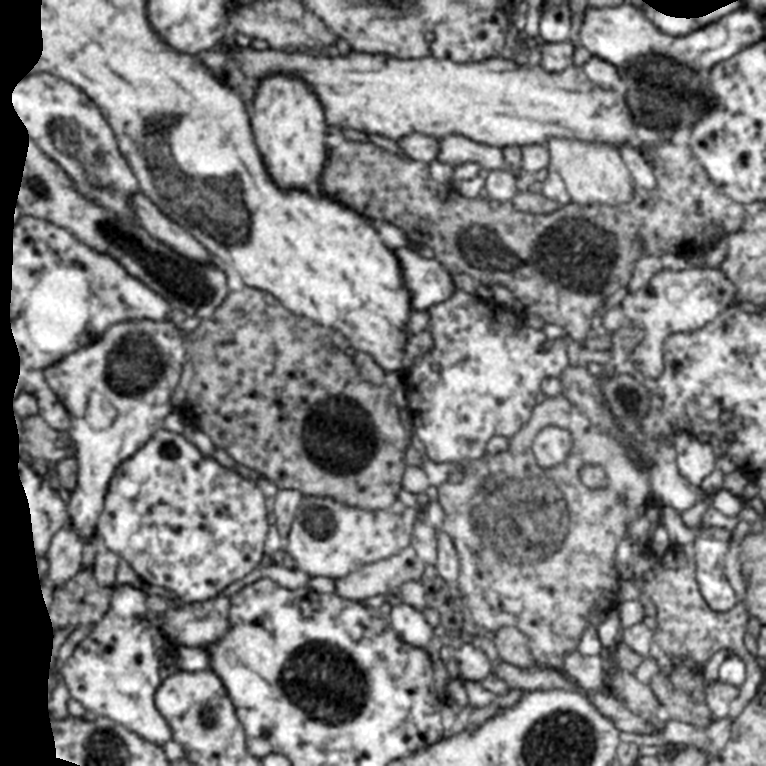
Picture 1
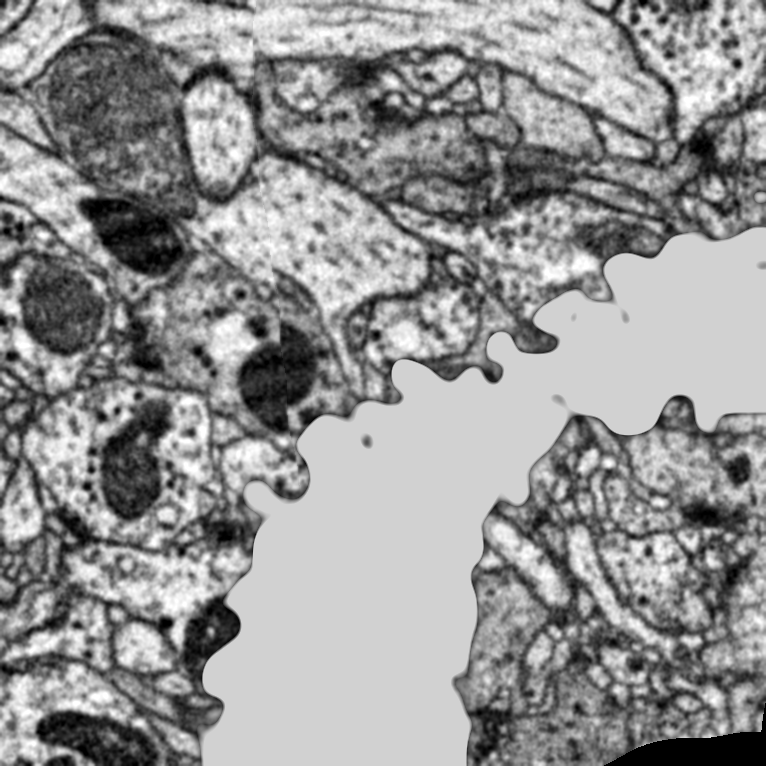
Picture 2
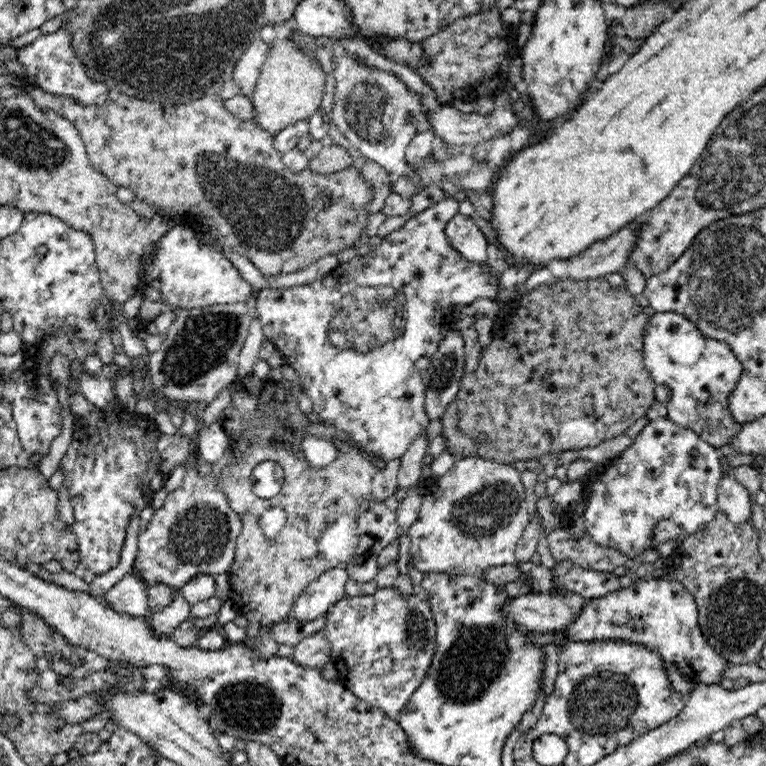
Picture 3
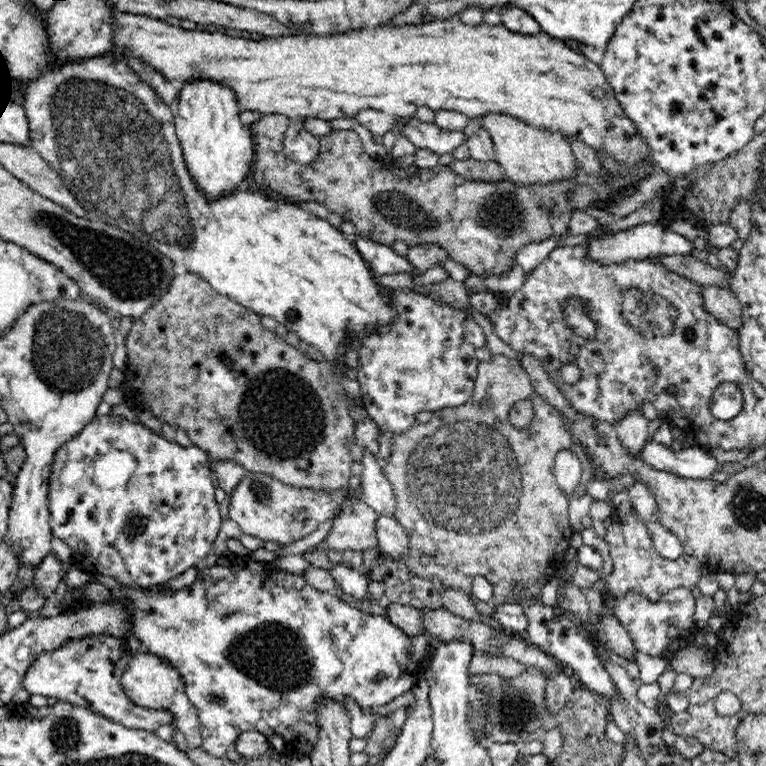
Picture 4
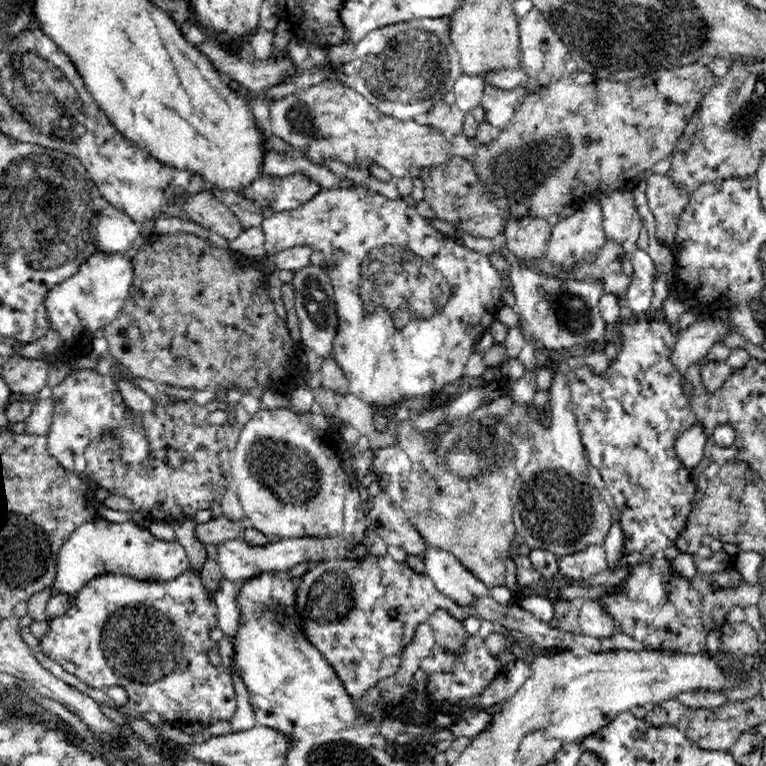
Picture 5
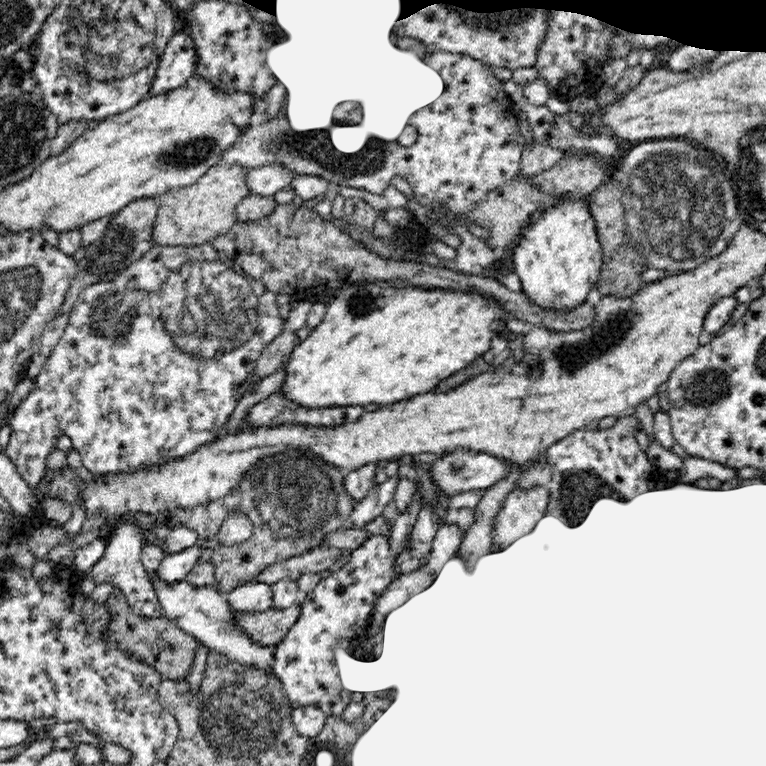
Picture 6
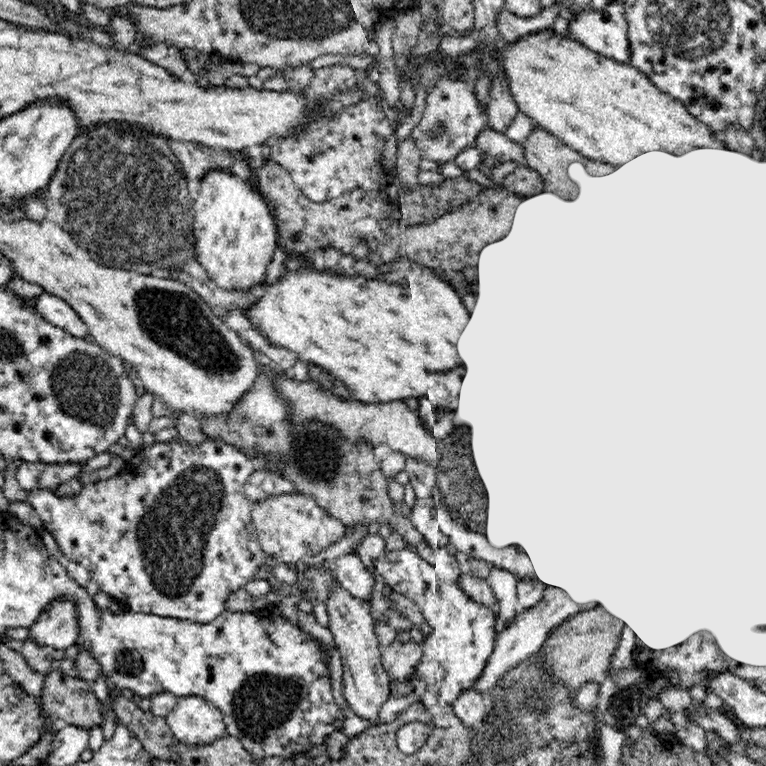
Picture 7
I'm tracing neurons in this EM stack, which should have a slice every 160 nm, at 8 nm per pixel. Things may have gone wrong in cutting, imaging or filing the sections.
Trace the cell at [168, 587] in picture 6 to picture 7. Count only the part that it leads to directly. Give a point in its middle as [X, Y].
[517, 644]

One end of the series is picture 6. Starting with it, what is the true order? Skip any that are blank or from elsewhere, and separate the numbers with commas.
6, 7, 2, 4, 1, 3, 5

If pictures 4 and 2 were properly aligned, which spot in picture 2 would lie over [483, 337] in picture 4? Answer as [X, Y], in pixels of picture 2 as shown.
[478, 285]

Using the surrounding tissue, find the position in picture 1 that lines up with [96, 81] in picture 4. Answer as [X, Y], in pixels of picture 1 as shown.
[178, 95]

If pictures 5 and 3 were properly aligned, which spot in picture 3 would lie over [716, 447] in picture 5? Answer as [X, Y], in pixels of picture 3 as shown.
[44, 466]

